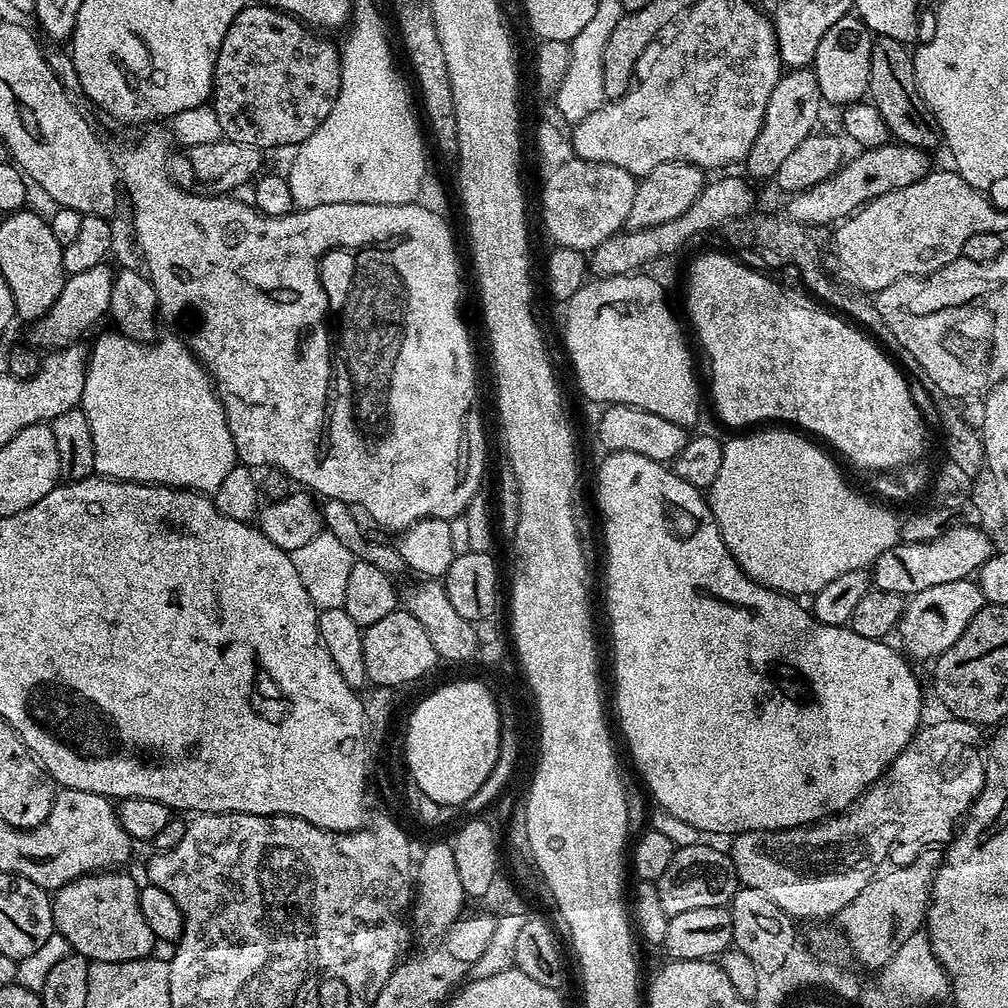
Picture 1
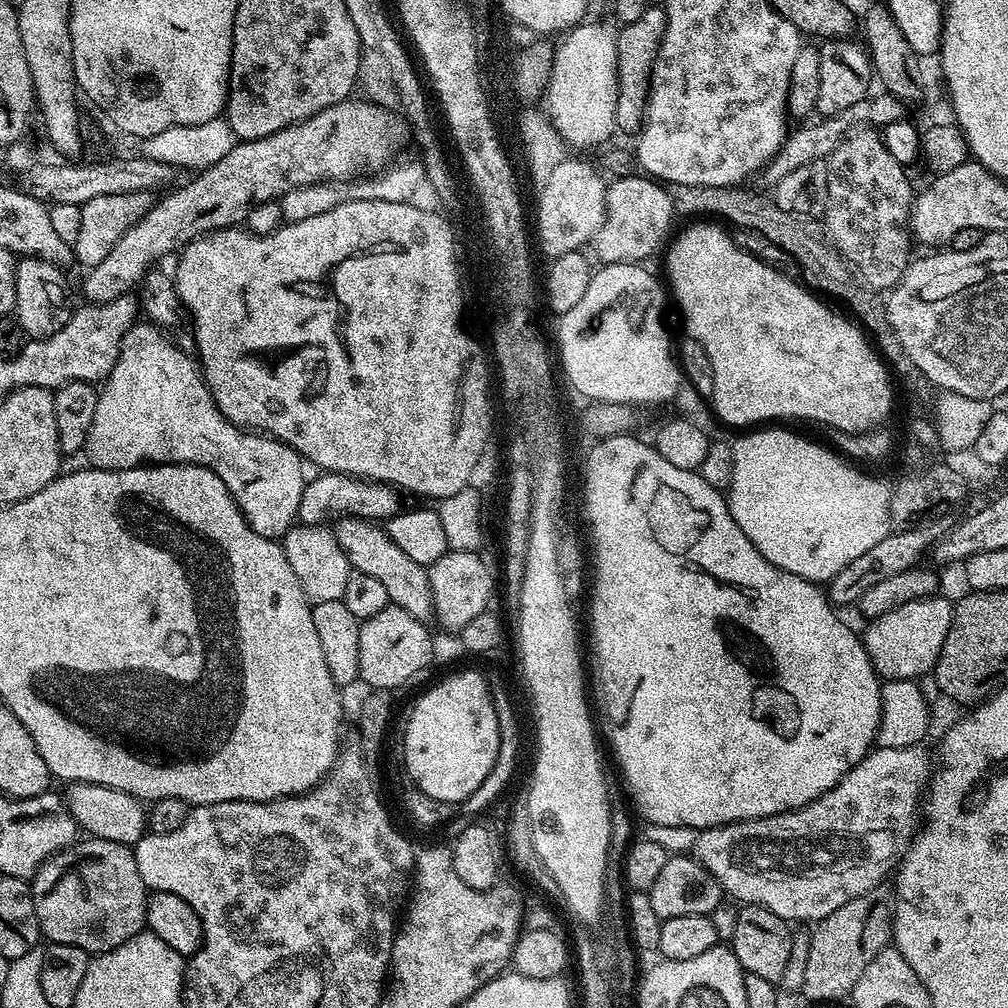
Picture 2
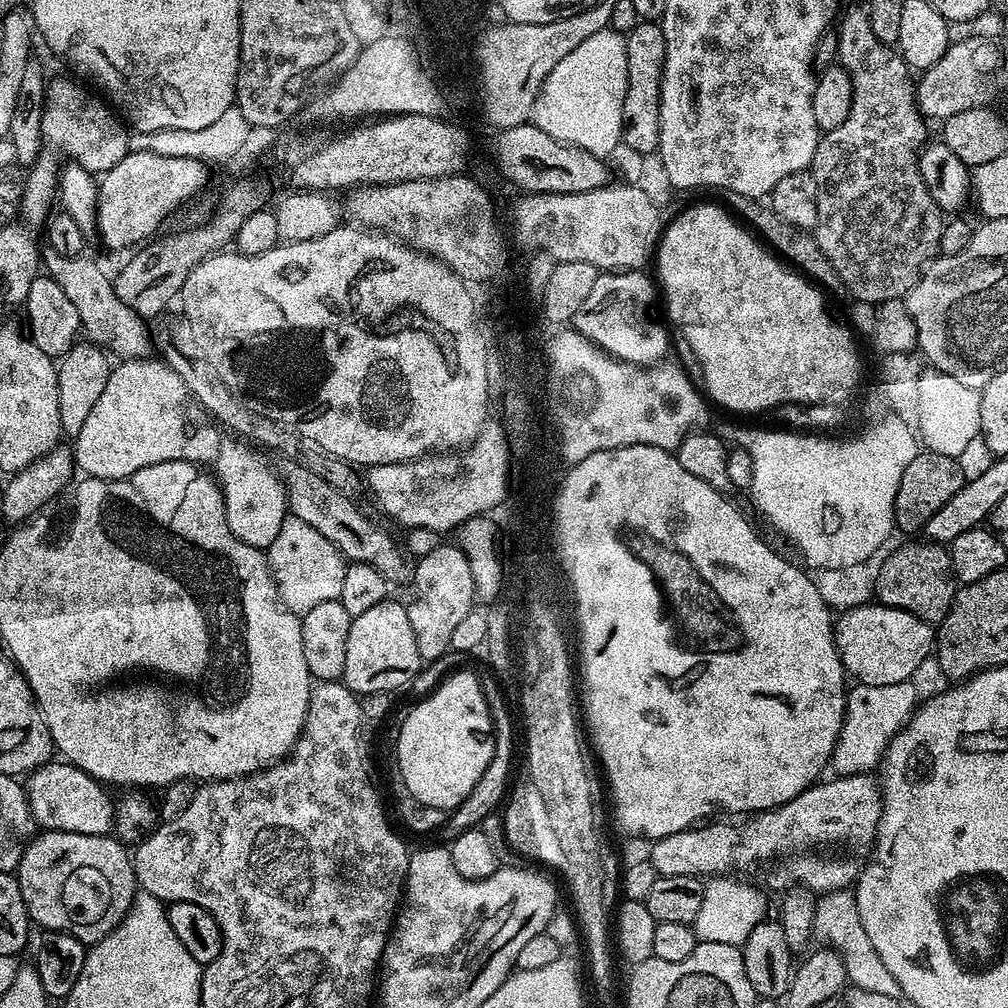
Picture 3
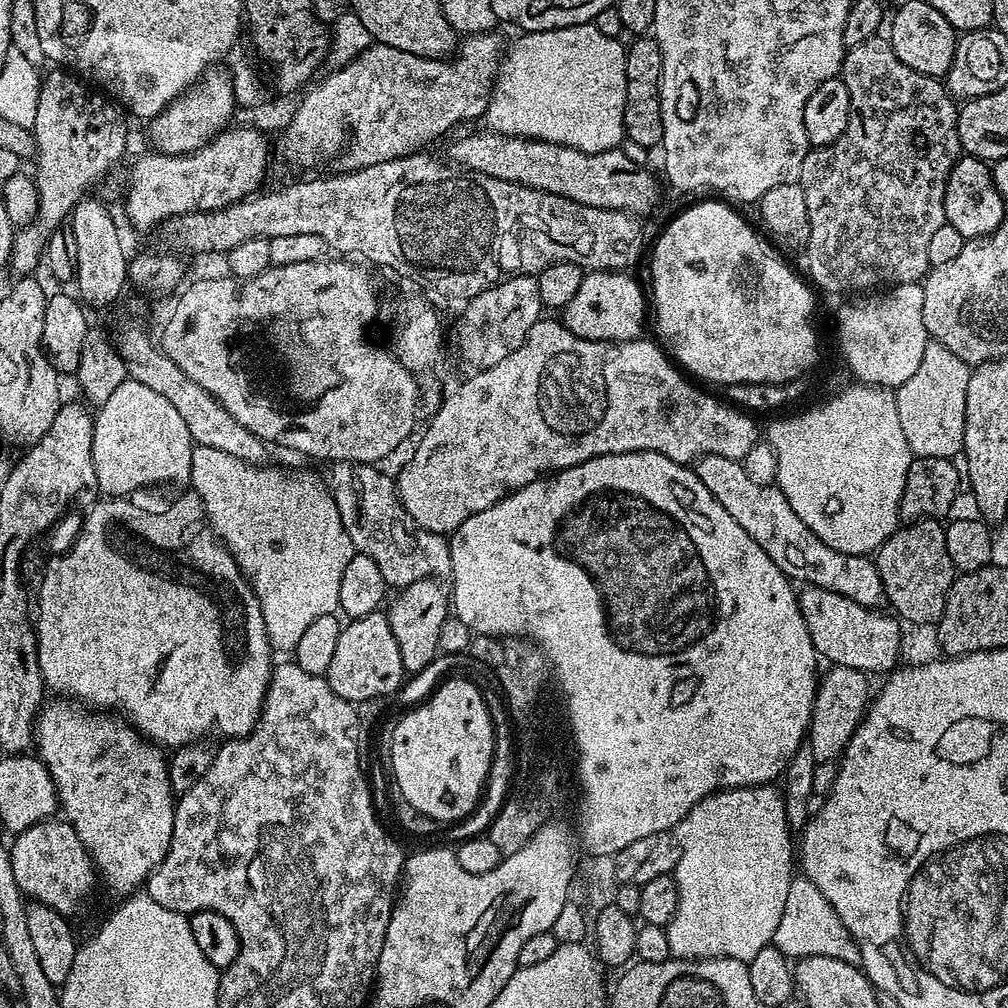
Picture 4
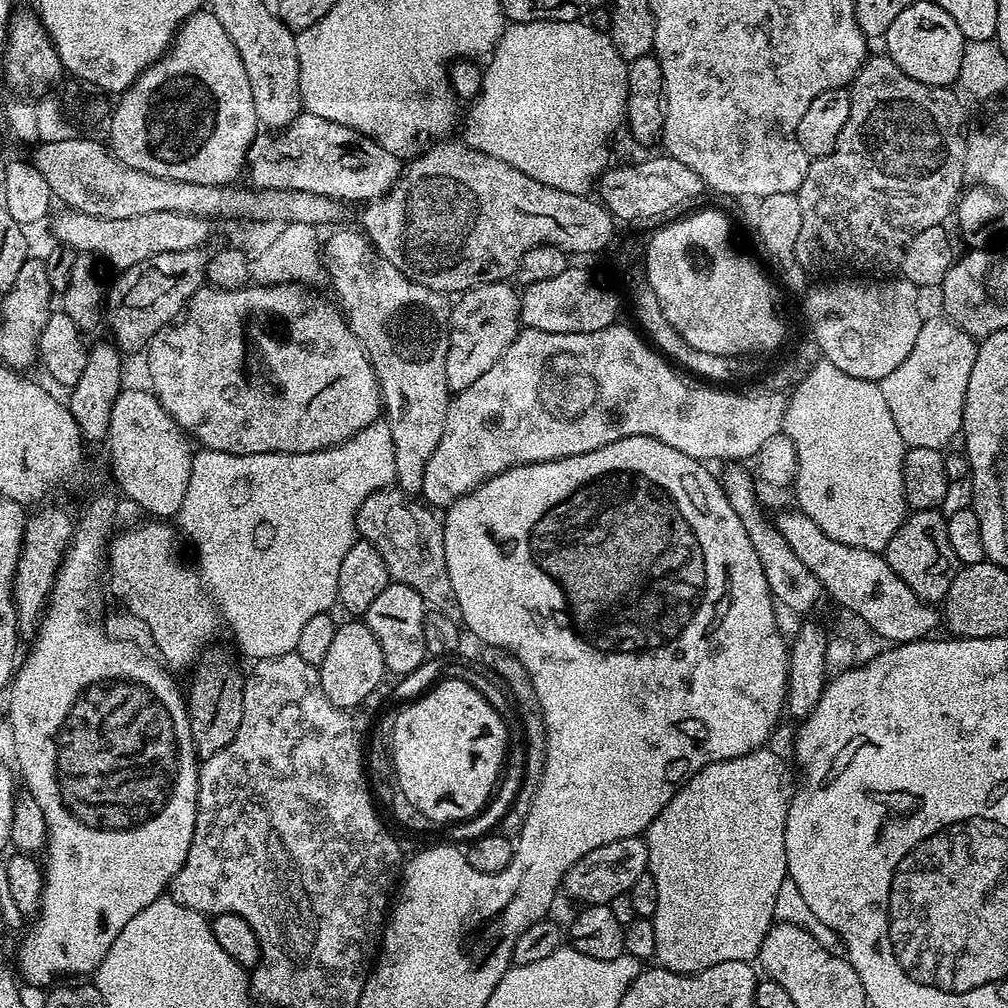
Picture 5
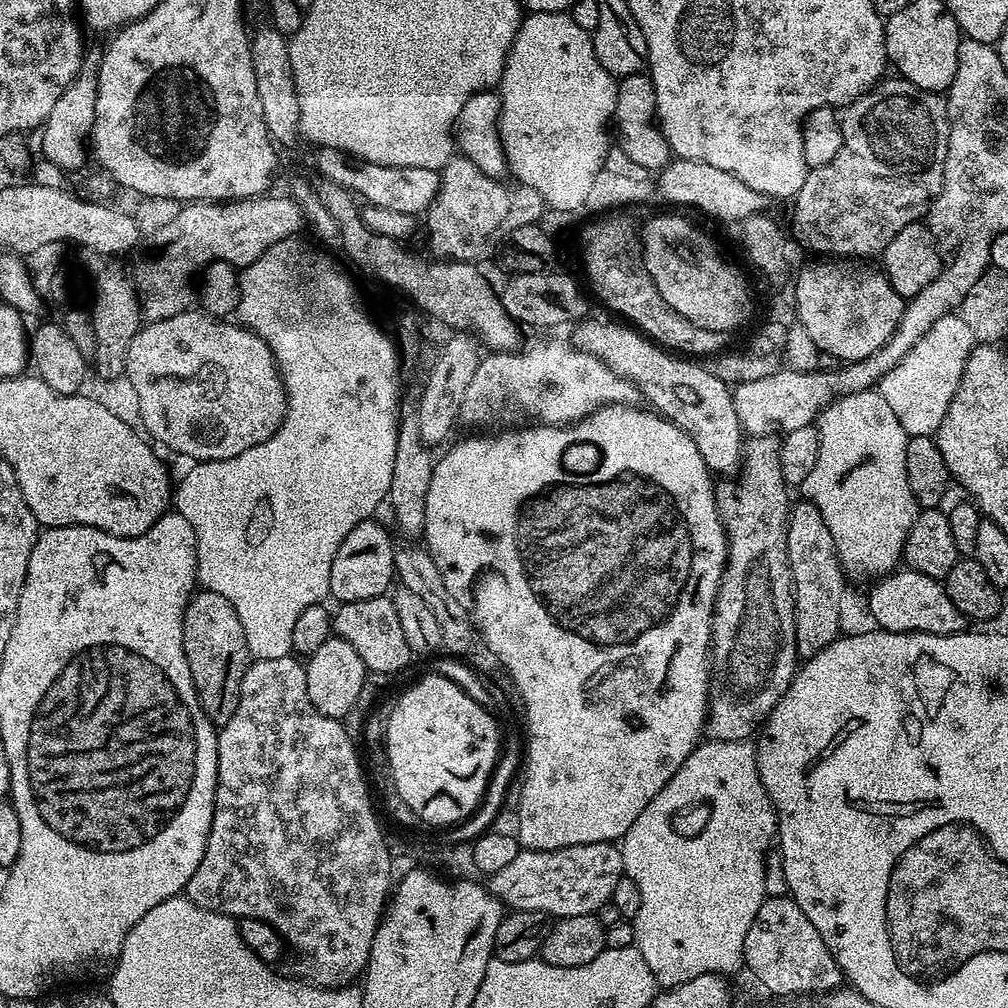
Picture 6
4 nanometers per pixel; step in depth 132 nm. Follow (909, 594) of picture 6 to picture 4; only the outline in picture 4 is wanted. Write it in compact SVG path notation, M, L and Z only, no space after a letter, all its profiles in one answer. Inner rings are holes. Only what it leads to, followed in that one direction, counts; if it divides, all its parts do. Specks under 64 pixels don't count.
M706 454L695 461L694 471L696 477L722 502L722 510L728 511L730 518L766 550L766 554L788 576L788 579L796 582L807 582L813 588L825 588L834 590L834 594L842 594L854 602L858 602L867 608L879 609L885 603L882 578L878 574L875 563L868 556L851 556L842 554L830 546L826 546L790 510L790 502L786 502L786 494L771 484L758 486L746 475L743 463L739 460L722 458L722 454Z

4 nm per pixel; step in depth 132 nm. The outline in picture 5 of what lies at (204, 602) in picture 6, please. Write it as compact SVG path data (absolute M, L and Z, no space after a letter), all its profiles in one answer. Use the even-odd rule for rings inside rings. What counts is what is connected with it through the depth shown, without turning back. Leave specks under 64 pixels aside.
M212 648L196 661L192 674L192 685L186 688L186 703L196 755L203 761L218 754L218 750L226 750L234 742L238 726L242 726L245 673L236 669L235 662L226 653L217 653Z

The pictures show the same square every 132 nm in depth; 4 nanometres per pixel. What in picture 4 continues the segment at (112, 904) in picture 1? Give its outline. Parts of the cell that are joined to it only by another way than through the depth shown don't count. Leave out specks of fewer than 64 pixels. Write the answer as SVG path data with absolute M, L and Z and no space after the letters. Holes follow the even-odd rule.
M64 818L43 820L26 830L15 833L13 844L10 844L10 855L14 866L14 879L18 881L21 892L29 901L45 904L61 912L63 916L76 918L84 908L84 903L92 896L92 887L98 884L98 869L92 856L86 850L78 834Z

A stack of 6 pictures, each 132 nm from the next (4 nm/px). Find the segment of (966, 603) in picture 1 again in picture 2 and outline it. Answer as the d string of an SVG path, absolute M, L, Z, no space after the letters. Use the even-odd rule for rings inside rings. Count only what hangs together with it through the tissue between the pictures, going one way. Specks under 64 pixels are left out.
M937 594L928 596L924 600L906 602L906 606L898 606L892 612L875 617L869 623L872 625L864 633L862 632L862 639L877 676L885 681L915 681L927 672L929 675L938 662L942 642L946 642L953 607L951 599L948 601L943 594Z

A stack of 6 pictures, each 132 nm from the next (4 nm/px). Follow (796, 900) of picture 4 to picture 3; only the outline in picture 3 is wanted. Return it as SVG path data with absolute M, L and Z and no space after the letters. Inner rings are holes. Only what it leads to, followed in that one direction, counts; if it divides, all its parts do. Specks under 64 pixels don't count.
M851 889L825 892L817 899L812 932L815 941L820 940L819 943L835 948L839 953L853 987L868 990L870 993L888 994L894 998L903 995L898 982L894 980L890 970L886 969L886 965L882 964L881 958L870 943L870 938L866 935L861 915L858 914L855 893Z

